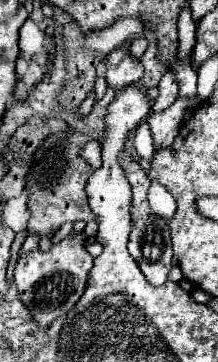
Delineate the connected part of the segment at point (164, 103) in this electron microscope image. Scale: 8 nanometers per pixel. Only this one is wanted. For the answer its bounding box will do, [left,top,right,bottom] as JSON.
[153,70,179,112]

